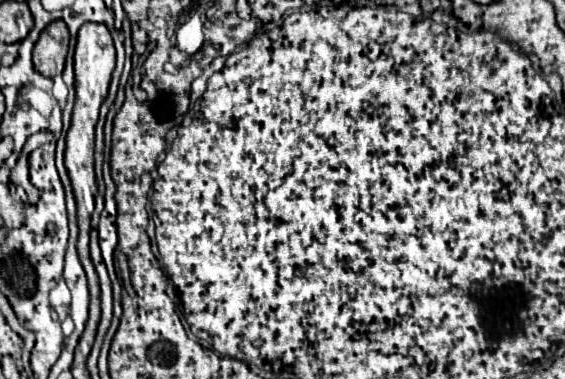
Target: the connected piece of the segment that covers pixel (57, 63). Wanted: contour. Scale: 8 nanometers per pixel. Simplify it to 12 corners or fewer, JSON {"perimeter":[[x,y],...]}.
{"perimeter":[[49,24],[33,48],[35,70],[47,78],[65,68],[69,30]]}

